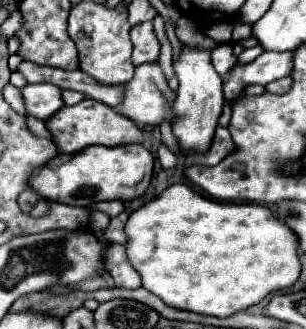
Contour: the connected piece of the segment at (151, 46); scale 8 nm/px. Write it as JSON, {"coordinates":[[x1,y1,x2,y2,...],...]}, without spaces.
{"coordinates":[[145,22,131,28,131,42,133,42,133,64,155,62,159,58,159,40,153,32,153,22]]}

